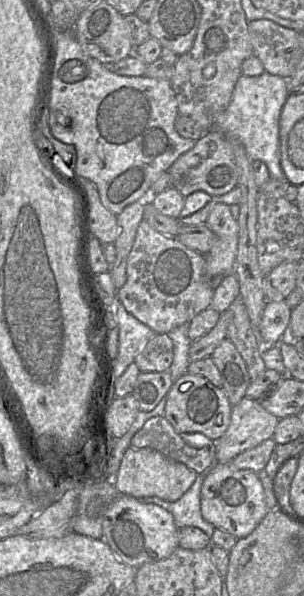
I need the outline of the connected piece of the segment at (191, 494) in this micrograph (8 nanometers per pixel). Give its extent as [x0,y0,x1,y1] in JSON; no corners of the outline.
[141,475,215,538]

